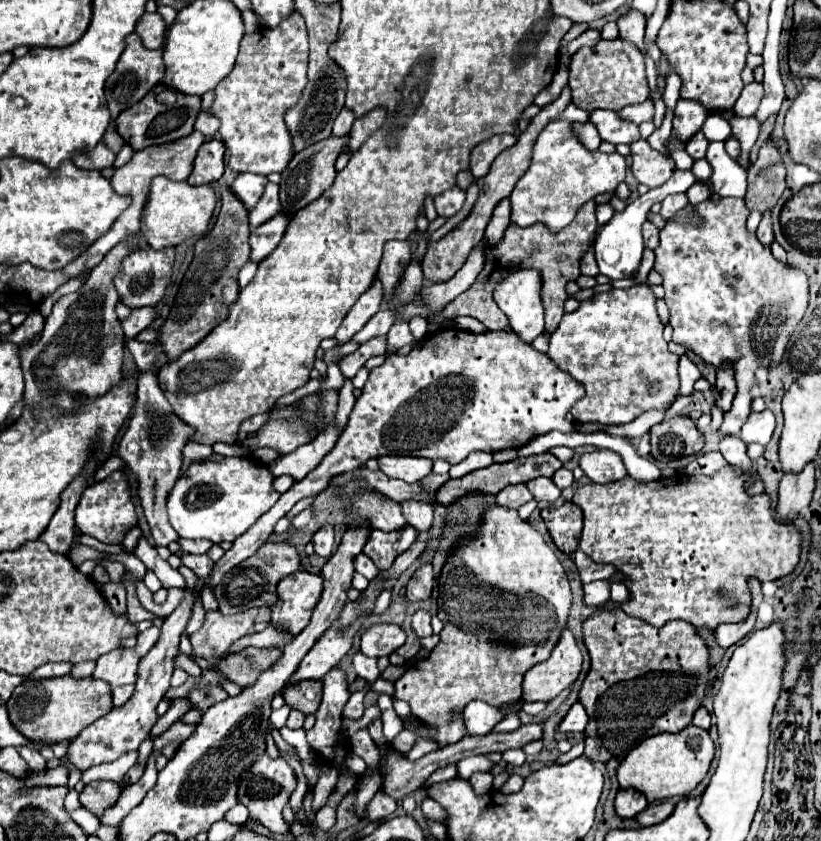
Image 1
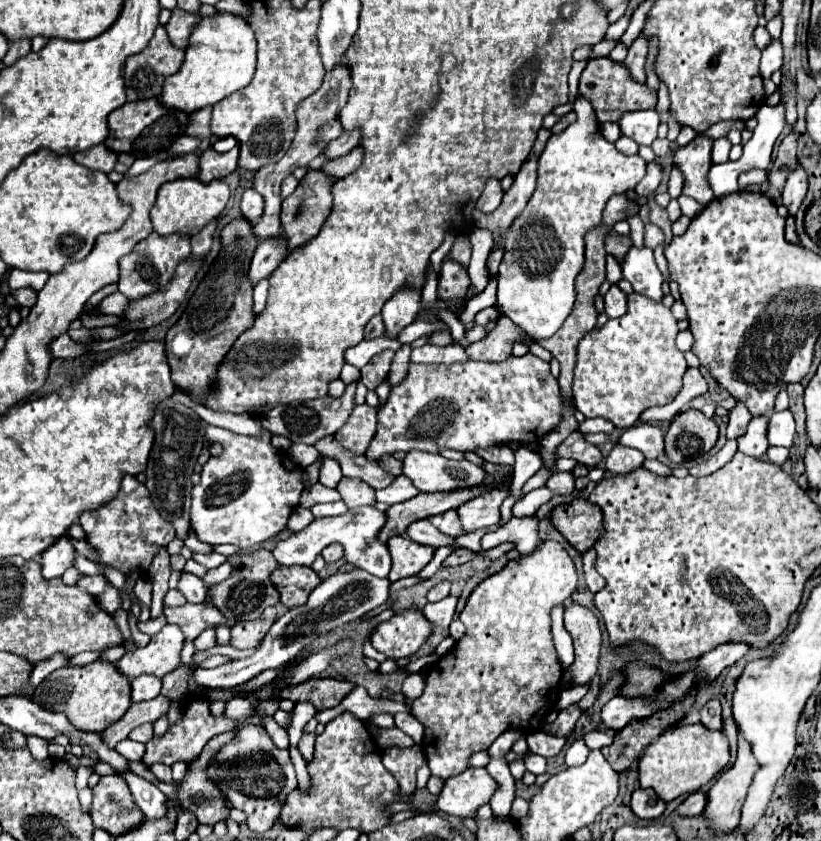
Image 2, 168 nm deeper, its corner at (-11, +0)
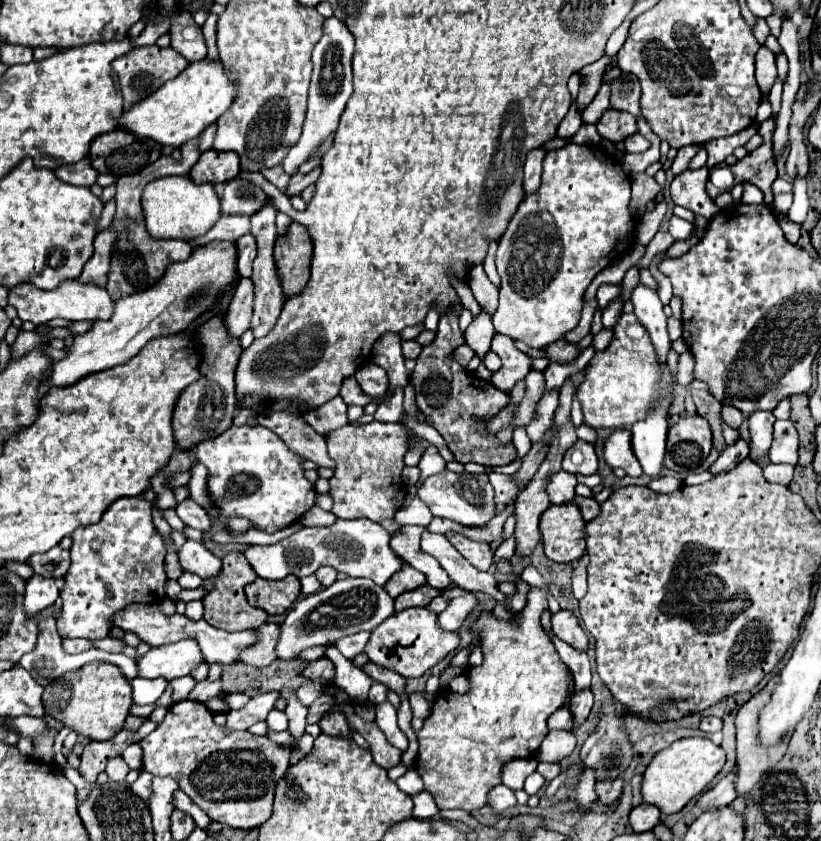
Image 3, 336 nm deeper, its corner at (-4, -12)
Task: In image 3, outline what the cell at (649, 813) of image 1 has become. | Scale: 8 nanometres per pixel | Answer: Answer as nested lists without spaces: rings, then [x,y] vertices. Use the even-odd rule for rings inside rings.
[[[735,768],[711,790],[707,790],[705,794],[701,794],[697,808],[701,810],[709,810],[713,806],[727,806],[737,798],[737,790],[735,790]]]

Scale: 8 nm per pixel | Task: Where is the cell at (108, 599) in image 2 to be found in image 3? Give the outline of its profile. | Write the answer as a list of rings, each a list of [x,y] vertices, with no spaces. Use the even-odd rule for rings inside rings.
[[[119,498],[103,514],[97,524],[83,529],[83,541],[77,542],[73,534],[71,546],[71,568],[65,574],[65,588],[61,590],[63,610],[57,618],[57,632],[61,638],[105,638],[111,630],[111,618],[117,610],[133,602],[161,602],[165,598],[167,574],[163,568],[165,544],[157,534],[151,520],[151,502],[143,498]]]

